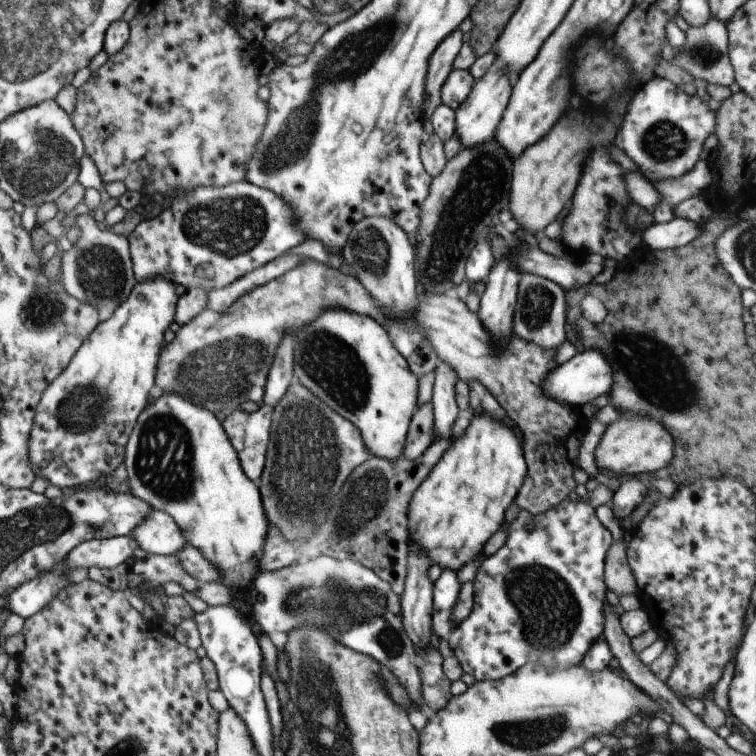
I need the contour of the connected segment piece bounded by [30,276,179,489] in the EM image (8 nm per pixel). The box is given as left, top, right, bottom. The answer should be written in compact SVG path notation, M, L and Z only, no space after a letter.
M156 276L136 283L128 300L120 305L112 320L101 322L95 332L80 347L70 366L43 395L35 415L35 426L30 436L30 457L36 476L46 478L58 488L74 488L96 480L100 474L114 473L114 468L125 459L126 442L138 422L138 416L148 406L148 394L158 375L159 356L162 354L164 332L174 320L178 292L175 281Z

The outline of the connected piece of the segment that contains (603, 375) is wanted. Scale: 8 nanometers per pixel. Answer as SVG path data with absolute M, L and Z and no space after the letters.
M596 349L584 350L584 352L577 352L572 359L554 368L554 372L550 372L548 378L542 382L544 384L542 392L560 404L580 408L602 394L609 394L613 380L612 369L604 356Z

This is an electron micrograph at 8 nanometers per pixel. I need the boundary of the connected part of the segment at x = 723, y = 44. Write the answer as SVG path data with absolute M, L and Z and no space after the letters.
M710 19L700 28L689 27L686 30L686 42L680 48L673 48L673 64L689 72L693 78L728 88L735 81L734 68L728 56L727 23Z

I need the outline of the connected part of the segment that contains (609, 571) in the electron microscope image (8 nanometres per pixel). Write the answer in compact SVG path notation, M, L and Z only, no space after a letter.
M623 540L614 541L608 549L605 556L604 574L607 588L614 592L618 598L633 591L636 580L627 559L627 549Z

